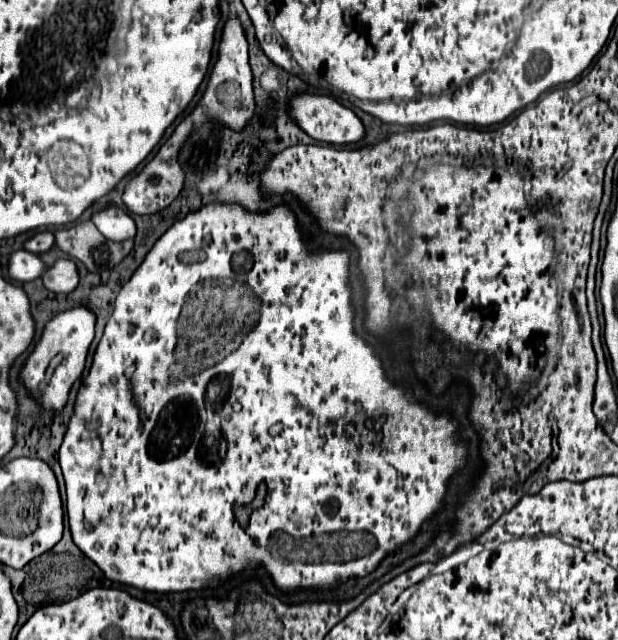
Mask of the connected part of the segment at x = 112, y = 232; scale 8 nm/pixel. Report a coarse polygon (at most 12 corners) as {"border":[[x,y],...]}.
{"border":[[117,207],[91,221],[109,241],[133,239],[135,221]]}

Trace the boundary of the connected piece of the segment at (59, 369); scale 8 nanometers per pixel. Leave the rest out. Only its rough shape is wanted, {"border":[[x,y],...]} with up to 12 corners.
{"border":[[85,307],[55,315],[21,381],[61,409],[95,337]]}

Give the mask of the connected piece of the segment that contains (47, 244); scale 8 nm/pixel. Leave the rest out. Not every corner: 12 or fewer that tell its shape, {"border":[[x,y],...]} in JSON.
{"border":[[49,231],[37,233],[25,243],[31,253],[47,253],[55,245]]}

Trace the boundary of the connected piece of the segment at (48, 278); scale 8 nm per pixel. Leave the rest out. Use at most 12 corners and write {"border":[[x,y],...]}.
{"border":[[59,259],[43,285],[53,293],[71,293],[79,287],[77,265]]}

